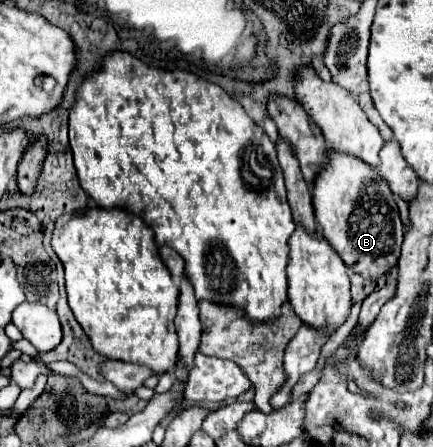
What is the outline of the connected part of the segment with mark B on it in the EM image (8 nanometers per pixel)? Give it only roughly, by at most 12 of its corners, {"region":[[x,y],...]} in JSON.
{"region":[[336,151],[312,185],[352,273],[398,263],[404,223],[378,171]]}

